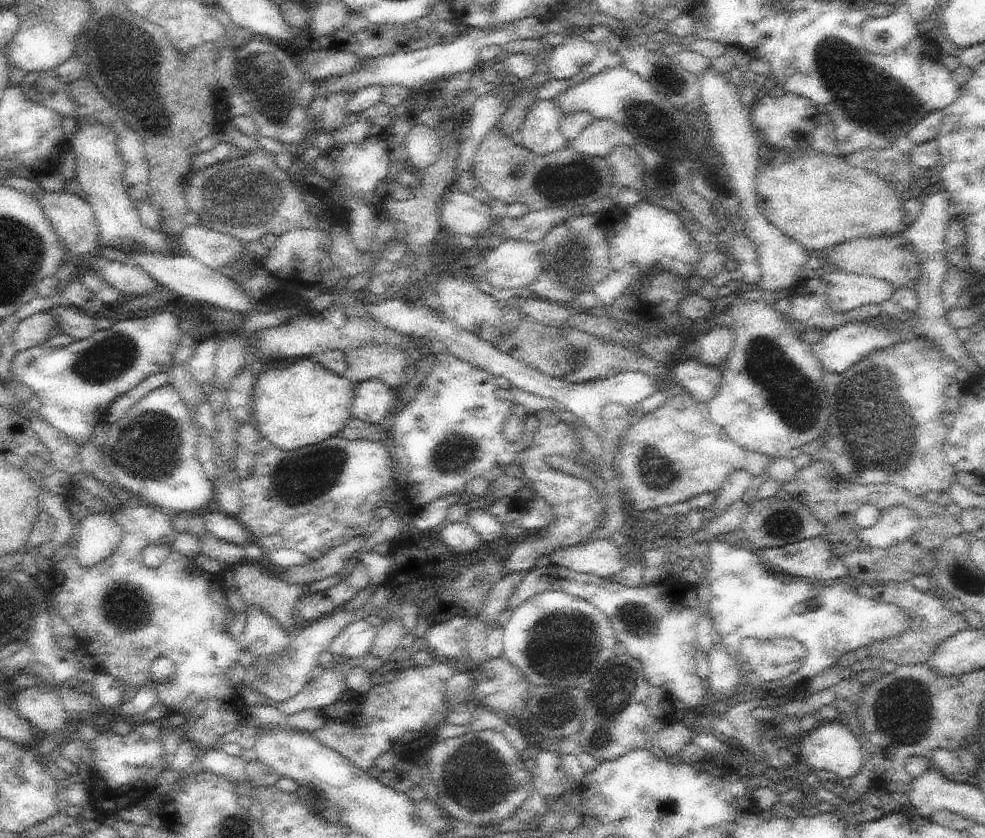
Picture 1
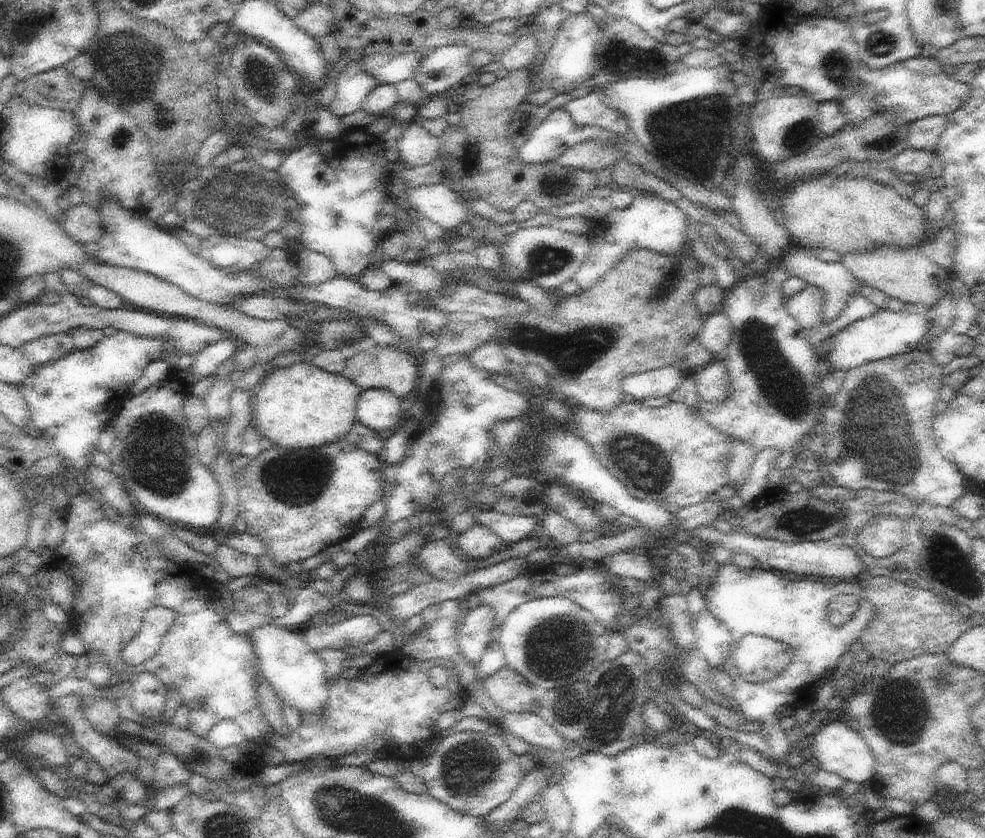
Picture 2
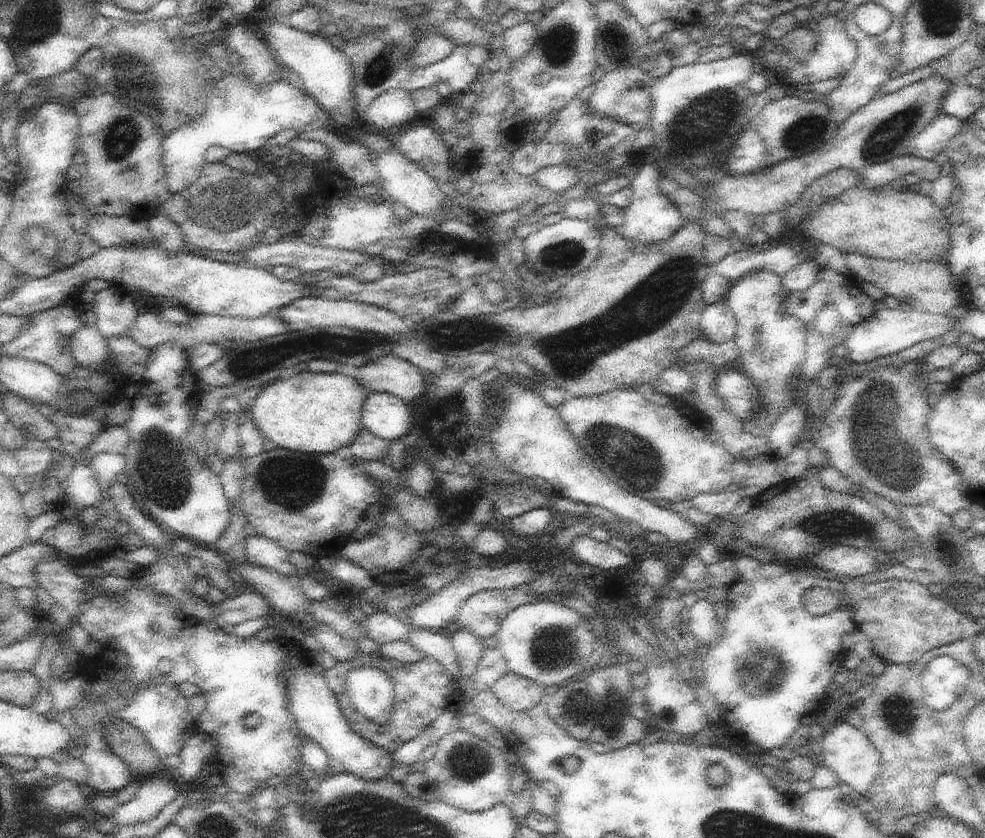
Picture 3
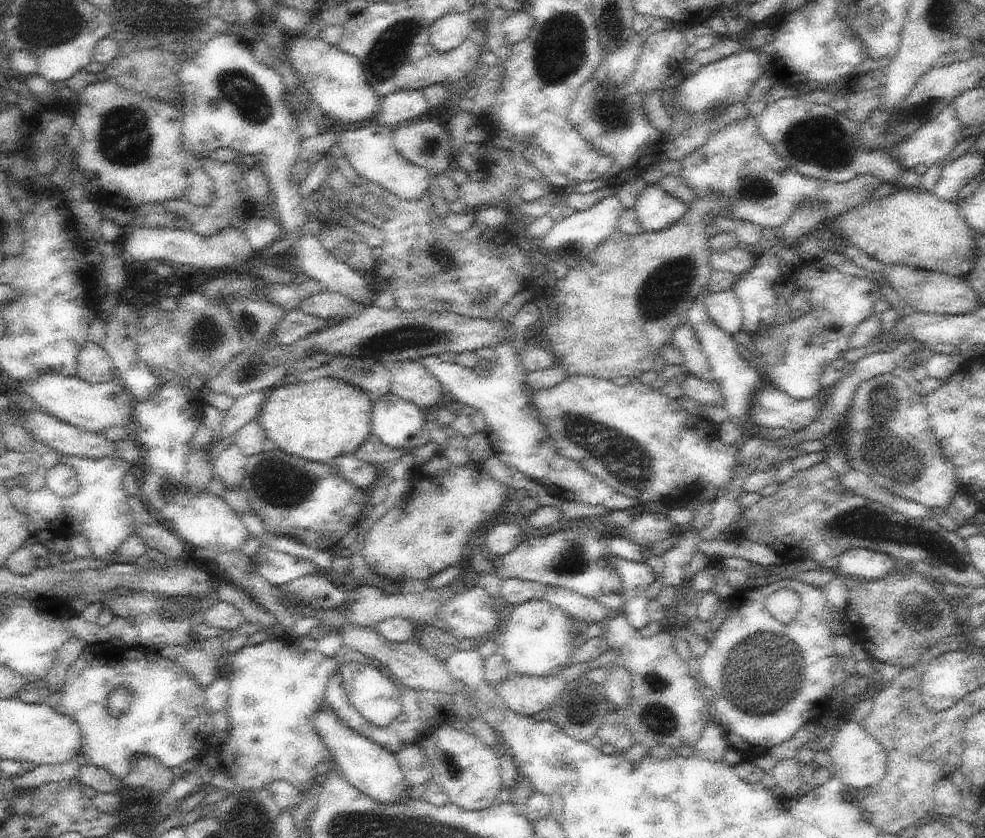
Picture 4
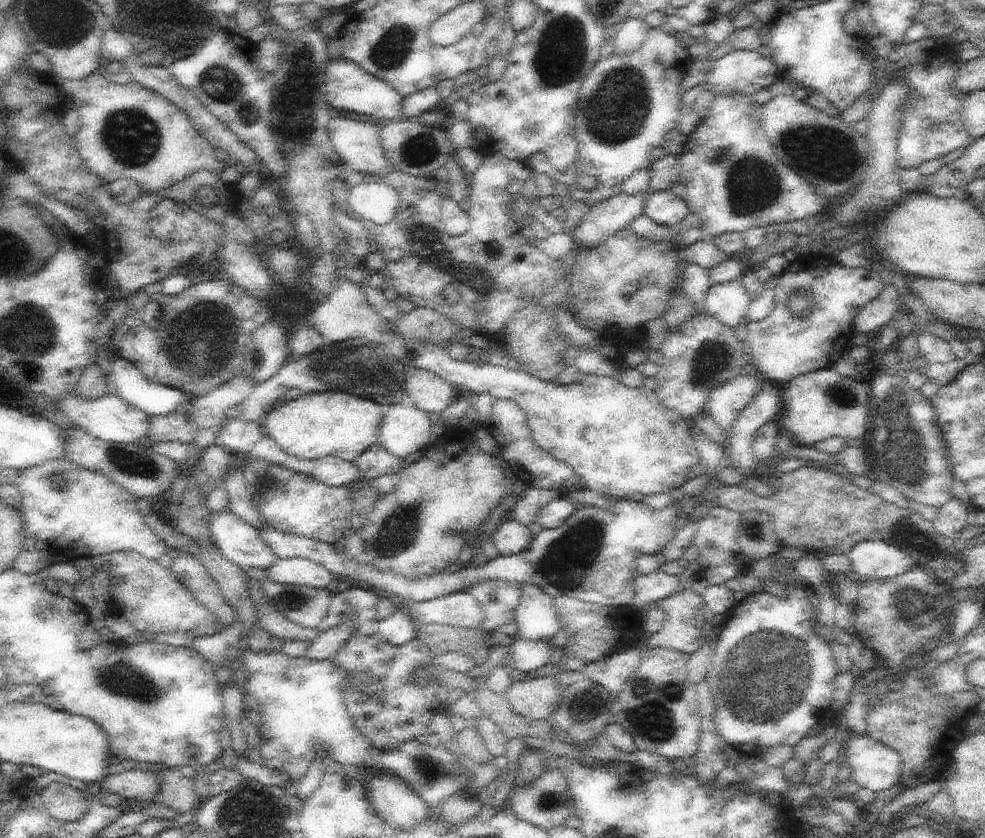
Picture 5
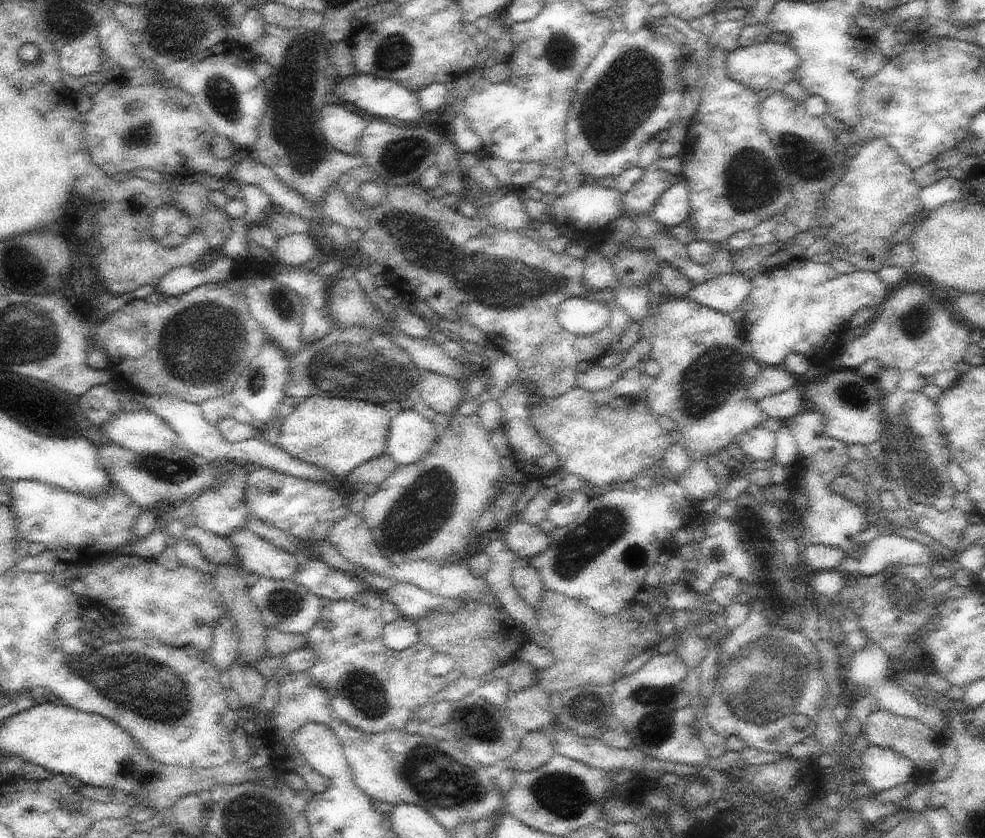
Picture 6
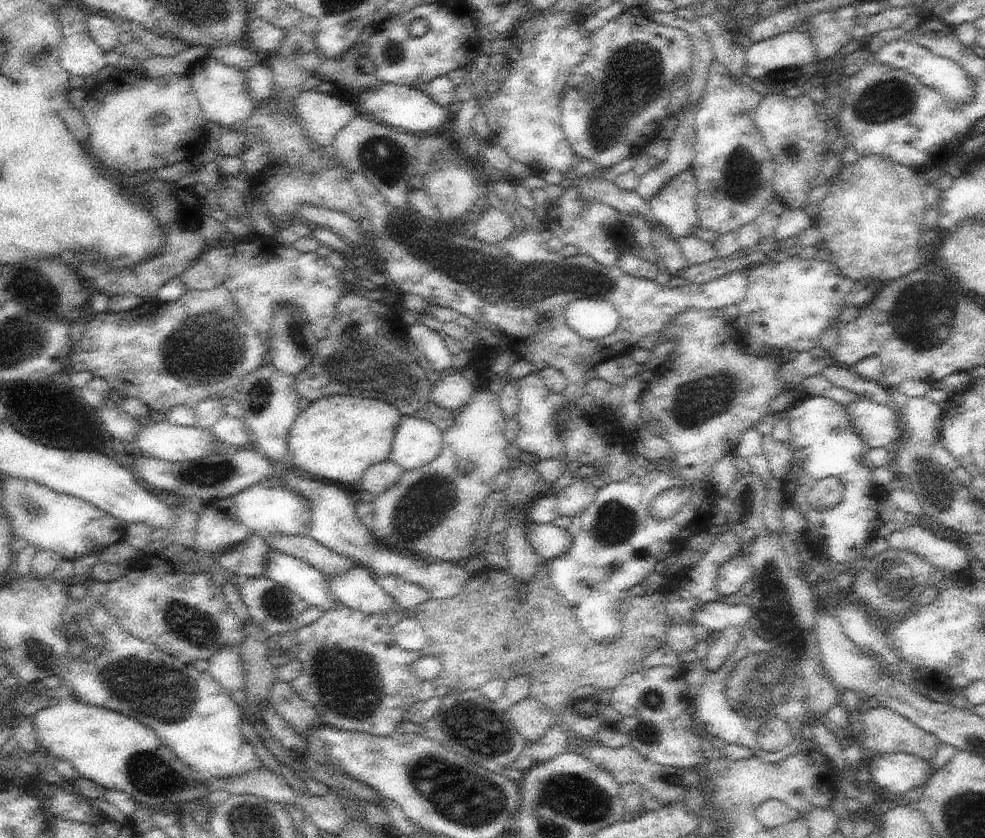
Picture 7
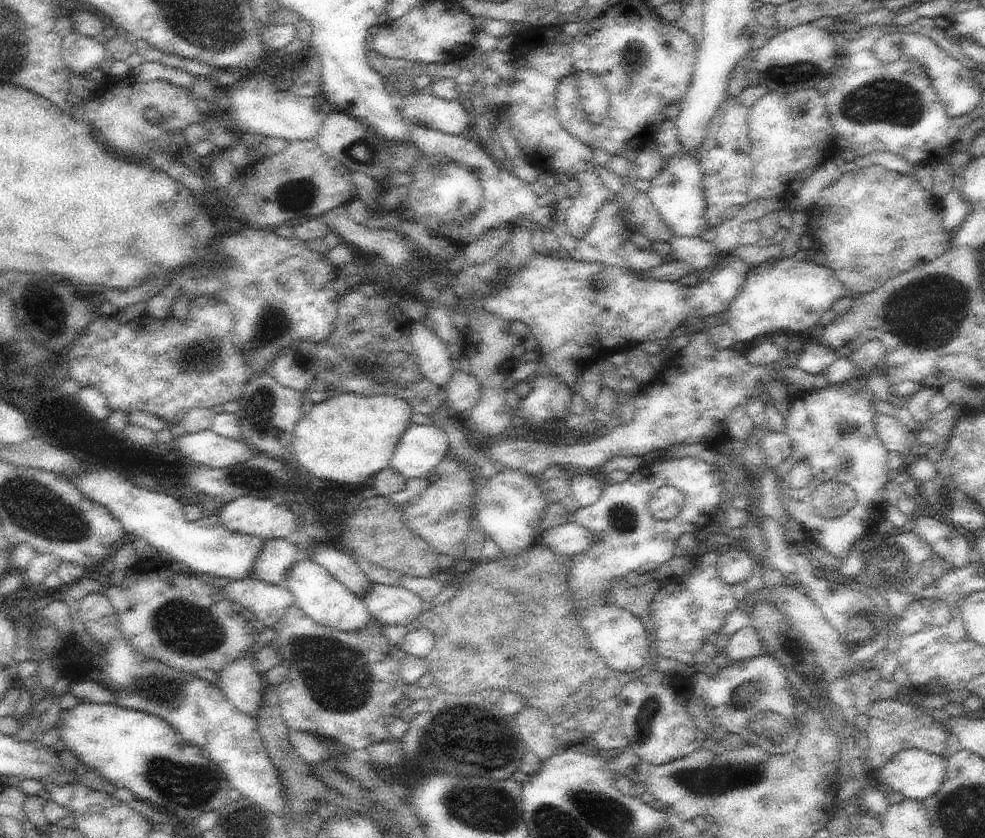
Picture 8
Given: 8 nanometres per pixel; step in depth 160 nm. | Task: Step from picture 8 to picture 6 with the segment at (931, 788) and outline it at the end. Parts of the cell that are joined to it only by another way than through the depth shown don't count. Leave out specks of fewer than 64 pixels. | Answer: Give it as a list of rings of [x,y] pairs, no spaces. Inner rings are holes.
[[[869,744],[856,760],[862,769],[863,782],[874,793],[914,780],[915,764],[895,750]]]

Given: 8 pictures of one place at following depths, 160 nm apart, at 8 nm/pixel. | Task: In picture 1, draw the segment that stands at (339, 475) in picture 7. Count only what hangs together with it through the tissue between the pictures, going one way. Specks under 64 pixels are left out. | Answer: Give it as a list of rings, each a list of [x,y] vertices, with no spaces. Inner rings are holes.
[[[310,357],[296,358],[288,368],[270,366],[256,381],[253,423],[264,442],[285,451],[318,444],[340,433],[353,417],[355,387],[351,378],[334,374]]]

